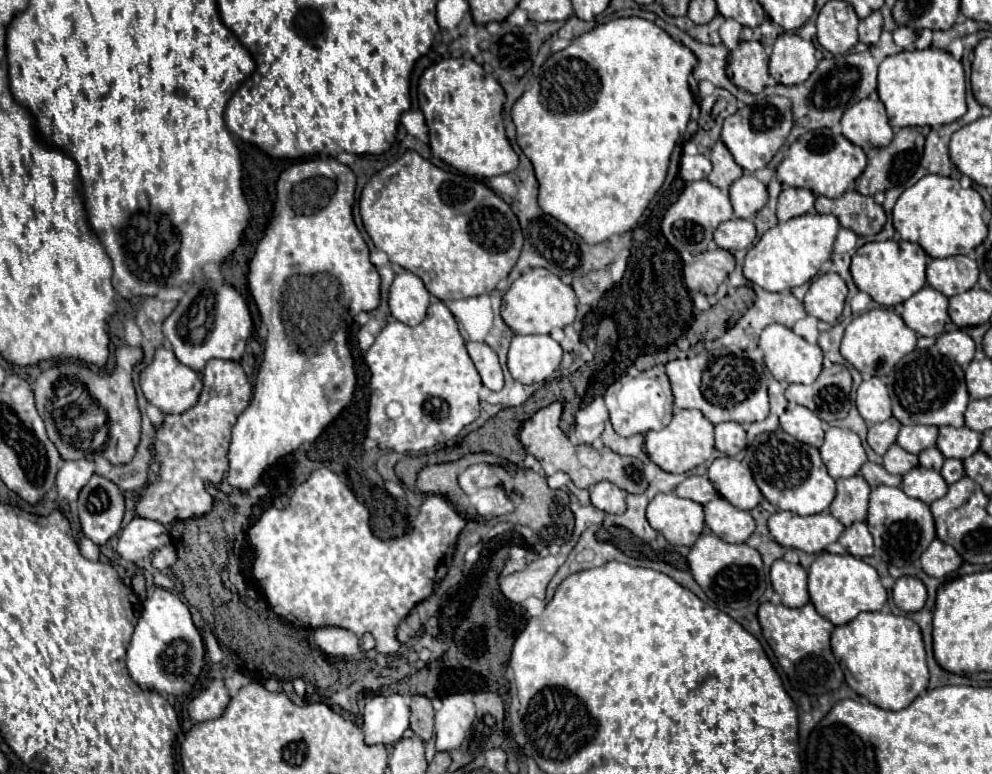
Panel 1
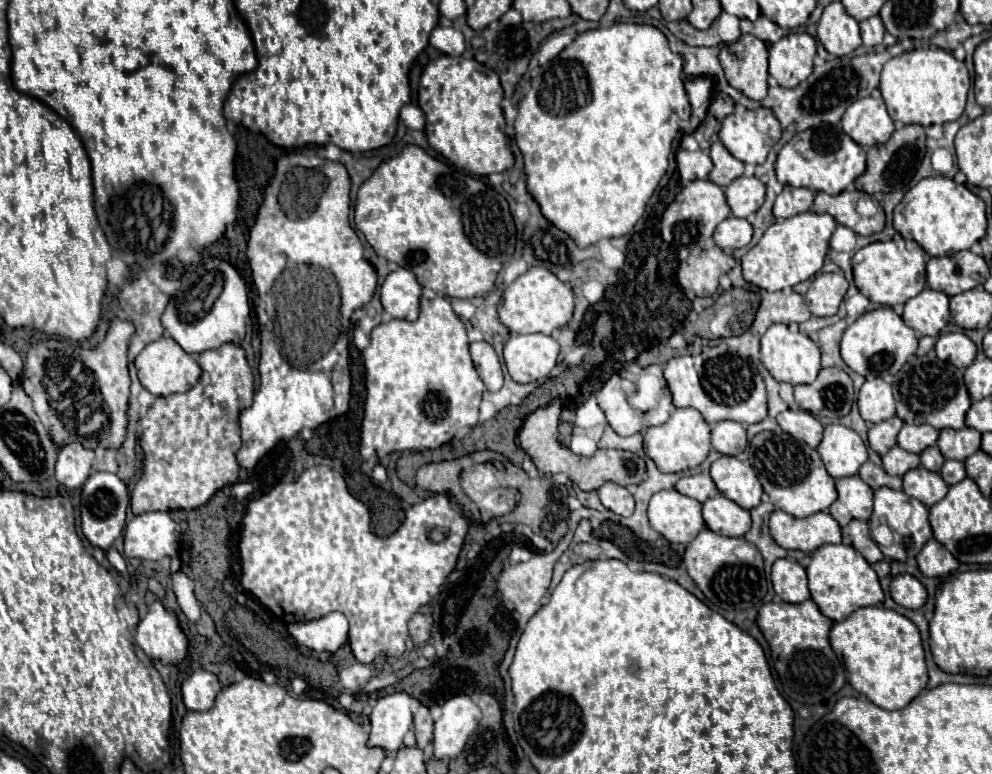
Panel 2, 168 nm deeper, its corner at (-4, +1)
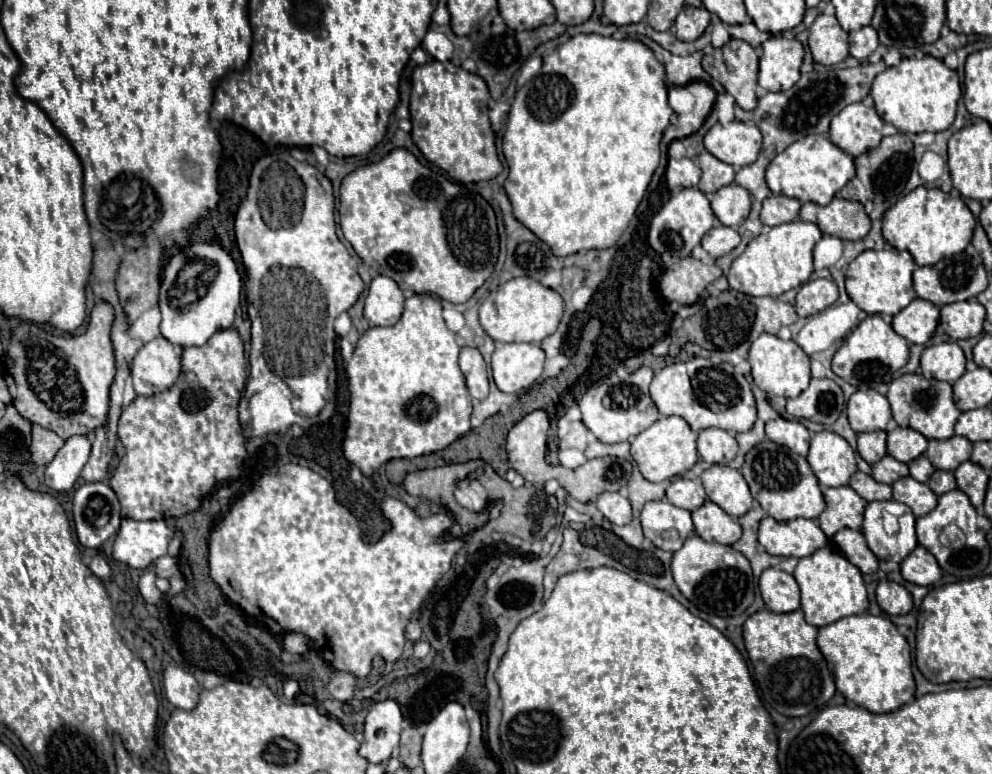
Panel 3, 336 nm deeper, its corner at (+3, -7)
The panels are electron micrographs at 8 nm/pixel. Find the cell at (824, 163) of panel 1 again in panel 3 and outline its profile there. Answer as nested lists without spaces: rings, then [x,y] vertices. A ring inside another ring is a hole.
[[[811,134],[793,142],[787,150],[777,154],[767,166],[765,182],[773,194],[785,194],[799,202],[815,202],[827,206],[833,196],[855,176],[853,158],[839,150],[825,134]]]

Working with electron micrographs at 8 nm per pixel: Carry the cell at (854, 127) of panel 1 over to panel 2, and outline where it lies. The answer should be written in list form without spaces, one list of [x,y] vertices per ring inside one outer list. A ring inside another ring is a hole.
[[[878,88],[870,96],[848,106],[842,116],[842,128],[862,148],[888,142],[894,134],[894,122],[886,112],[886,104]]]

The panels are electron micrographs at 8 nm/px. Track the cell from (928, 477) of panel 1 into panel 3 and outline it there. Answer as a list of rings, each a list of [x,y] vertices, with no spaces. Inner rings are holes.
[[[911,476],[899,478],[893,484],[893,500],[907,504],[917,518],[925,516],[927,512],[931,512],[937,506],[935,492],[927,484],[921,484],[913,480]]]

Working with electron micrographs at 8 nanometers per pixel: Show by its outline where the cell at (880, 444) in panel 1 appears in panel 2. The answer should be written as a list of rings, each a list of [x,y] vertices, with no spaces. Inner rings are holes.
[[[898,416],[870,426],[870,430],[868,430],[868,444],[870,444],[870,448],[874,452],[878,452],[880,456],[884,456],[896,444],[896,436],[898,436],[902,426],[904,426],[904,422]]]

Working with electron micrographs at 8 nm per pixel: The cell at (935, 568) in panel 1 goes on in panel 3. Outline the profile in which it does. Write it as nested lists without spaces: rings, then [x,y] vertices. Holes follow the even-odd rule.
[[[917,546],[903,562],[901,562],[901,576],[919,586],[931,586],[941,580],[941,568],[933,554],[929,554],[923,546]]]

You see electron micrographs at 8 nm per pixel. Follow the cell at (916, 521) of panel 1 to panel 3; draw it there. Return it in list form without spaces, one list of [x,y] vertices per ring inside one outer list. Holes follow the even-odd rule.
[[[893,499],[867,504],[863,534],[871,552],[879,560],[901,562],[917,546],[913,512],[907,505]],[[883,526],[890,526],[892,536],[885,534]]]

